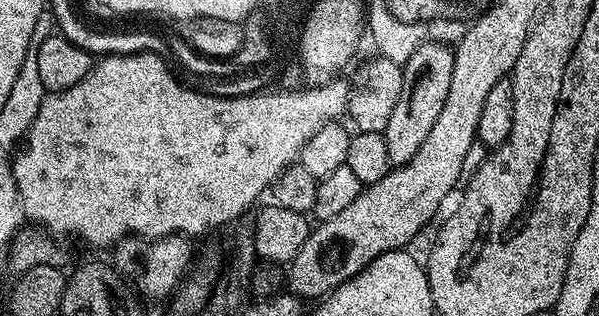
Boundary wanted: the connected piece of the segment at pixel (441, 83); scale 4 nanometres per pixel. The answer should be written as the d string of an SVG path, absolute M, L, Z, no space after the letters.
M426 42L407 61L401 72L403 89L399 92L399 101L393 114L387 119L387 129L383 133L387 143L387 158L392 165L407 164L421 150L421 142L433 130L433 122L445 106L445 97L449 94L449 82L453 78L454 51L443 44Z

